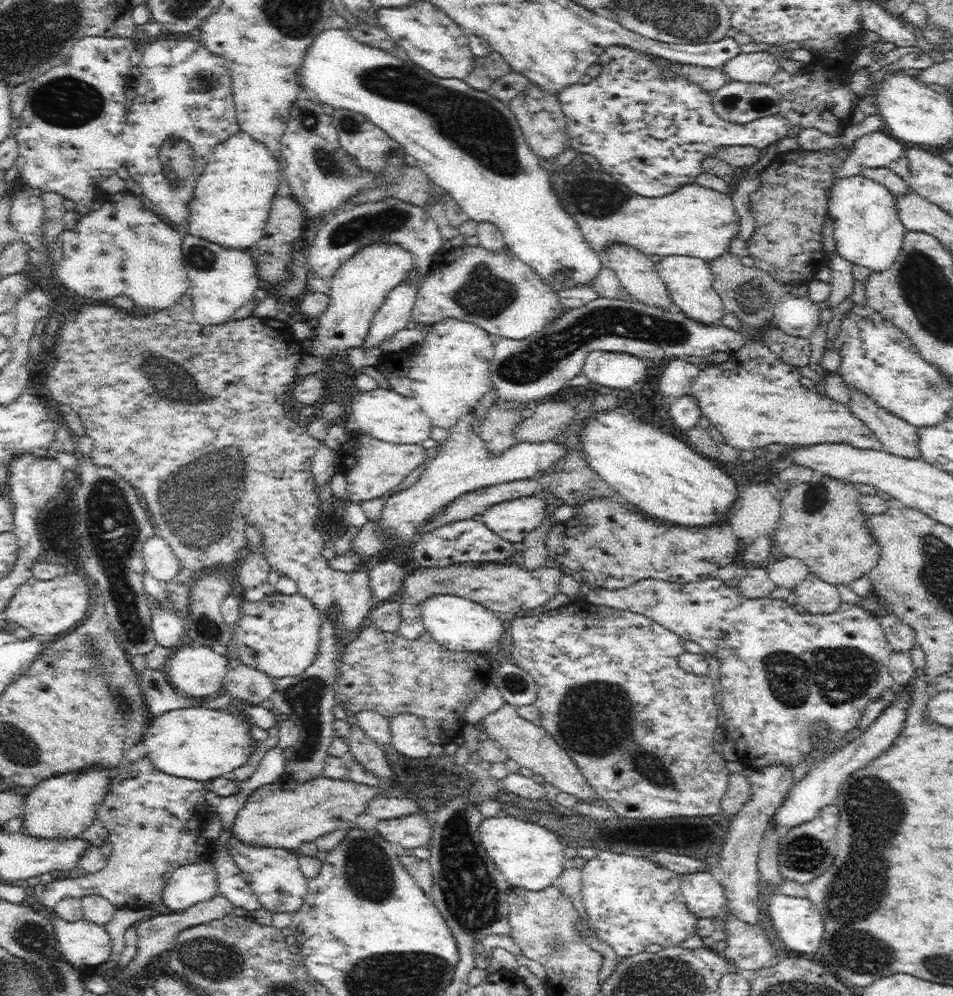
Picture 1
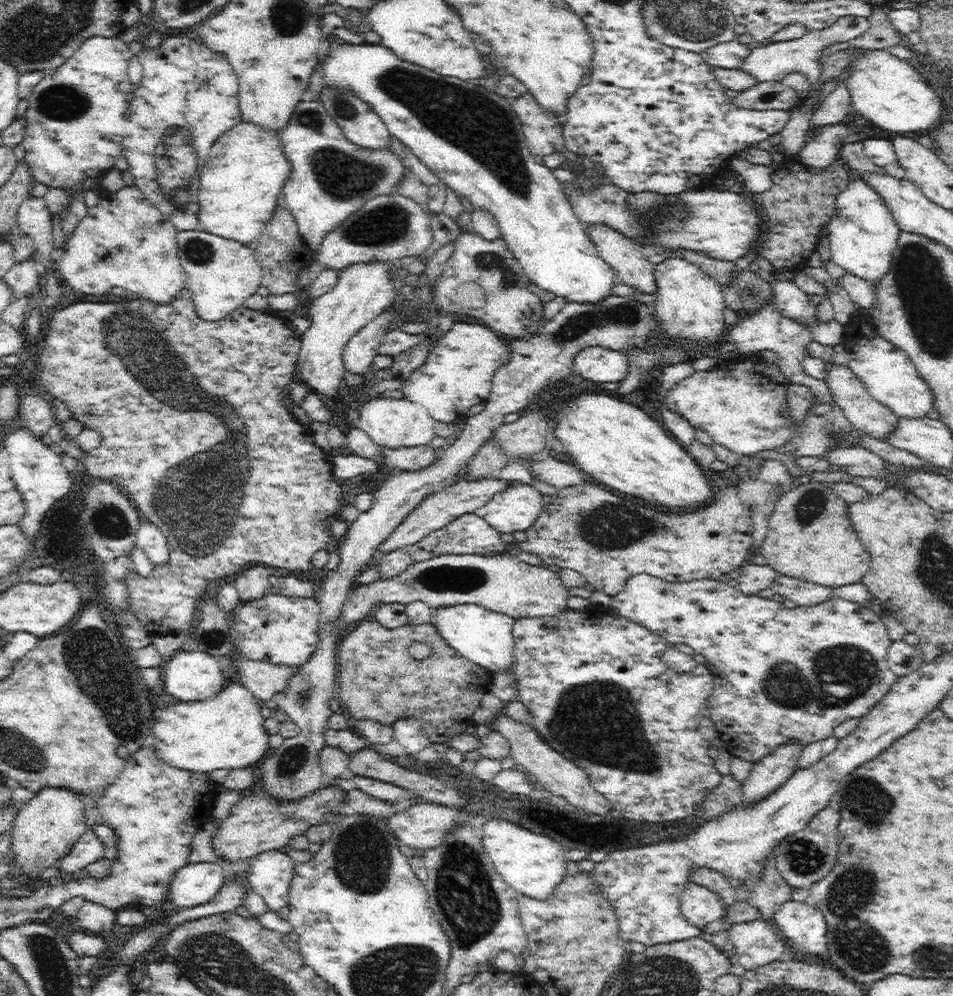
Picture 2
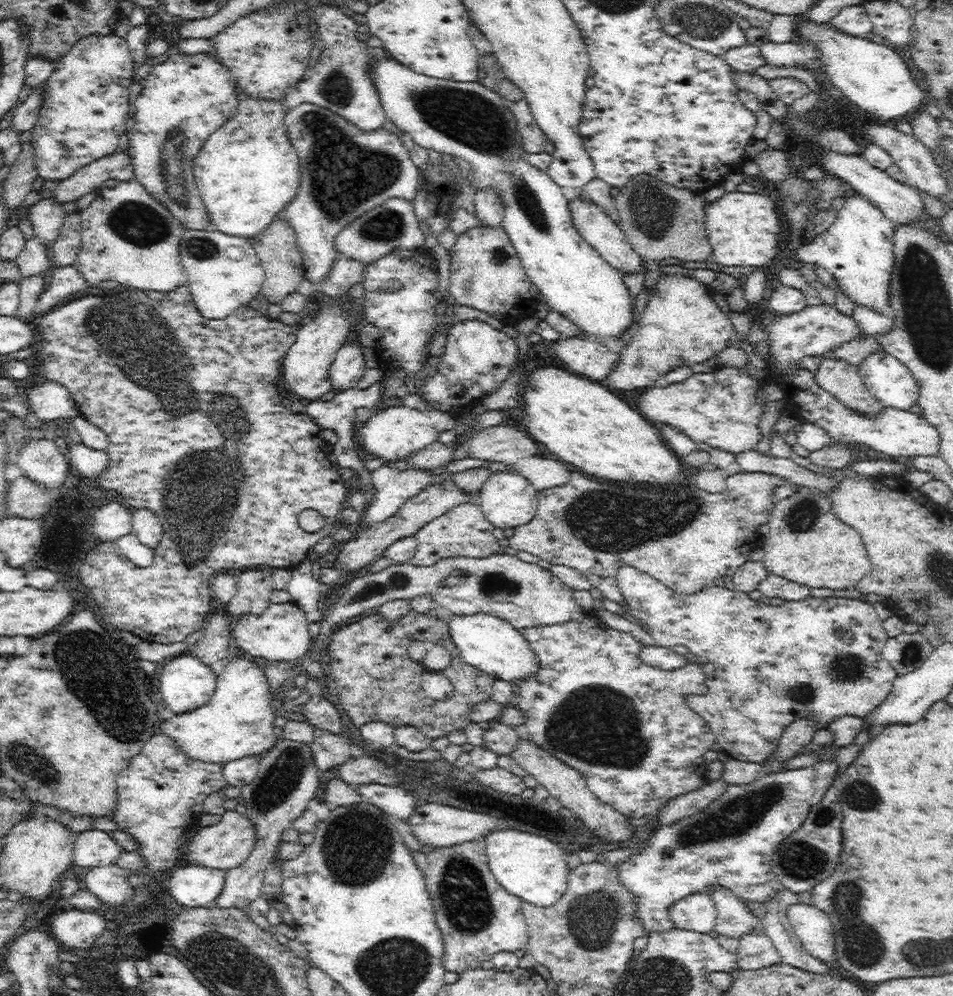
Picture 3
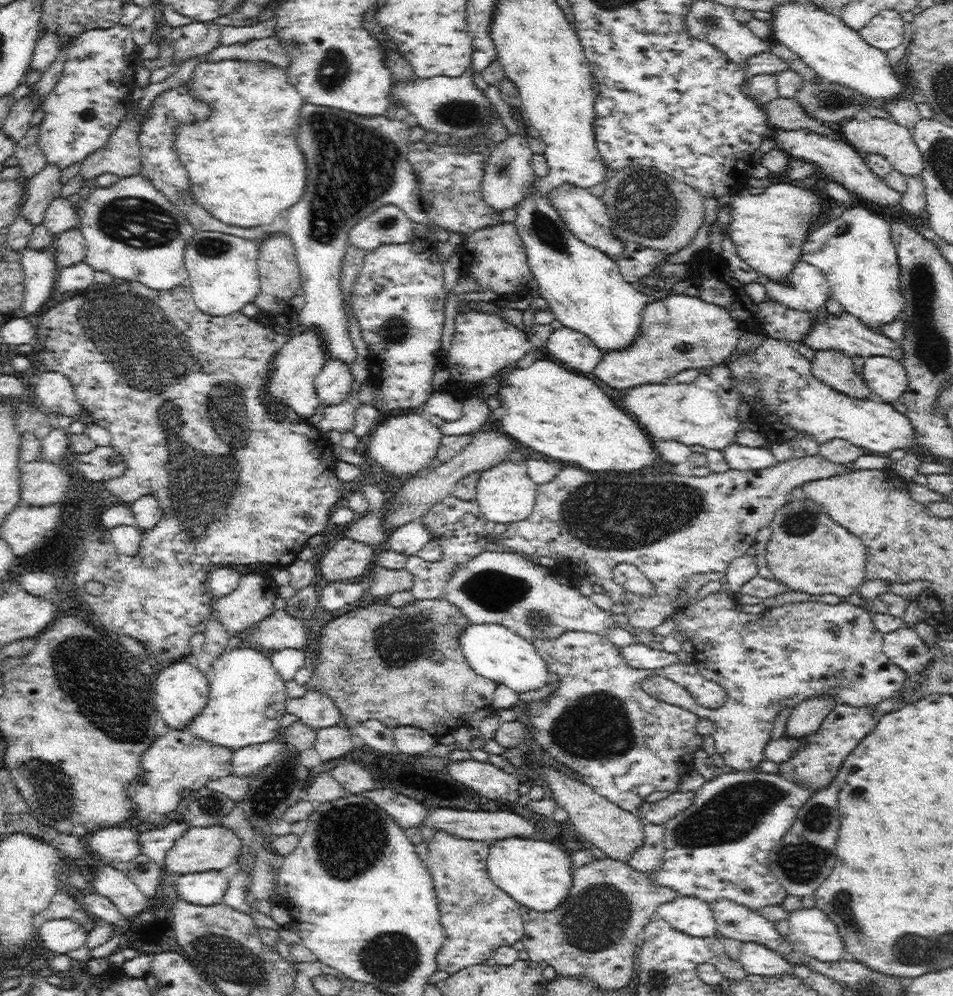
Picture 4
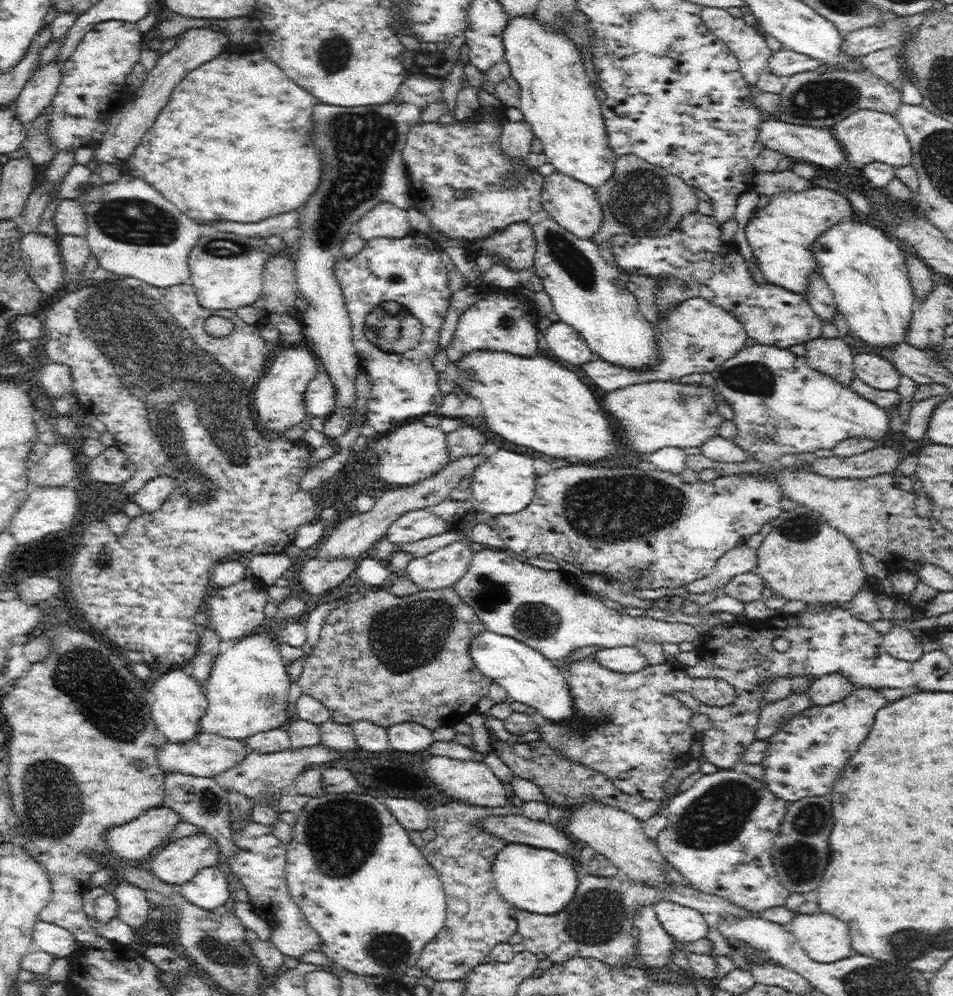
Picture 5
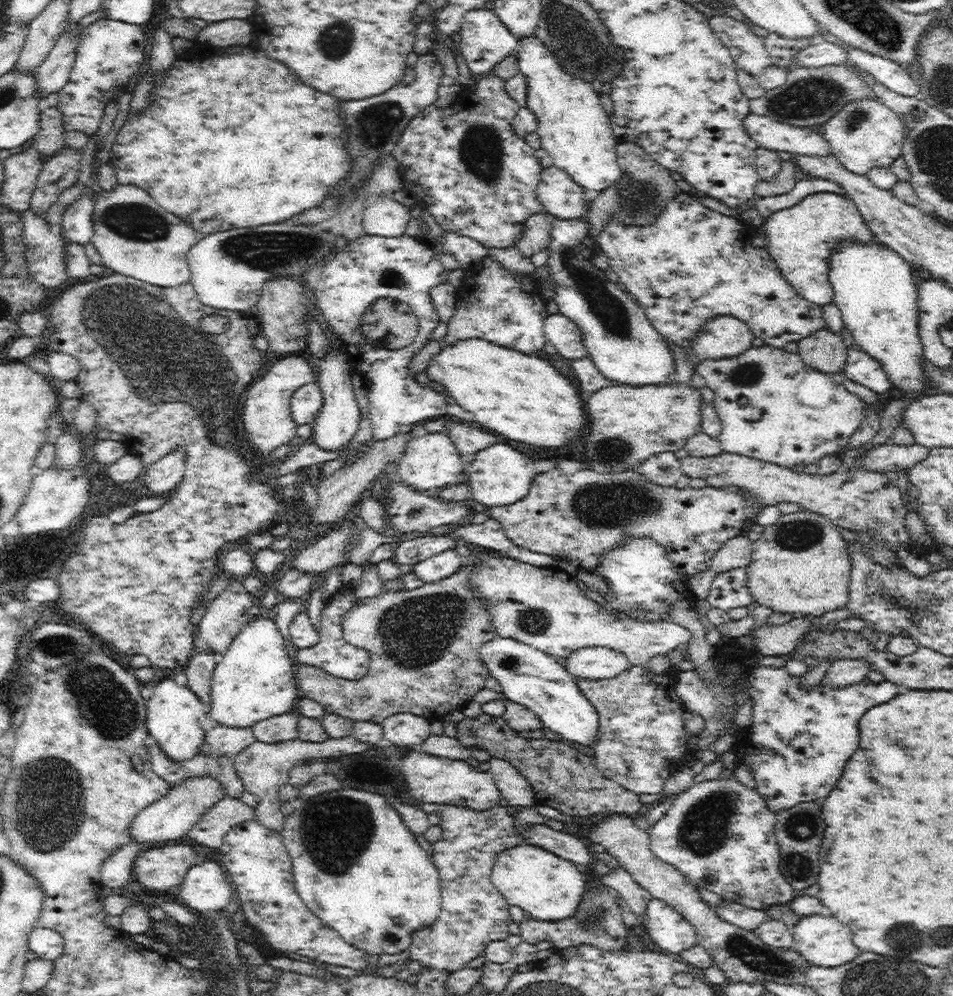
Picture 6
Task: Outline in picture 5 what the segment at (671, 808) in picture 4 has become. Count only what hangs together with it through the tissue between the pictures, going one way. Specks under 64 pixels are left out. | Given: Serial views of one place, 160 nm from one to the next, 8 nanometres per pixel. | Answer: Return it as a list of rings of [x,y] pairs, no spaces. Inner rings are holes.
[[[541,738],[527,743],[514,743],[512,746],[502,739],[491,742],[491,744],[492,751],[512,770],[515,776],[531,780],[541,788],[543,796],[551,806],[572,808],[585,803],[592,797],[596,797],[602,803],[633,814],[641,821],[654,816],[656,812],[664,811],[662,802],[622,792],[611,780],[608,780],[605,774],[567,760],[566,757],[548,746]]]

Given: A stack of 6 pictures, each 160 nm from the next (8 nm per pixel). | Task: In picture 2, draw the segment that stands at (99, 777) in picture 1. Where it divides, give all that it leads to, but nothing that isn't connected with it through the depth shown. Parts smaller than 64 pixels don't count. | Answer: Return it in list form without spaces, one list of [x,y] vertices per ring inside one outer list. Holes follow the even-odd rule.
[[[44,787],[41,788],[36,795],[32,795],[26,803],[24,803],[17,811],[17,815],[13,820],[13,828],[10,830],[12,841],[12,852],[15,864],[15,872],[23,874],[27,877],[36,877],[45,868],[56,867],[57,862],[65,857],[74,843],[77,843],[80,836],[90,829],[86,825],[86,816],[84,809],[87,805],[84,803],[84,795],[70,791],[70,789],[62,789],[62,787]]]

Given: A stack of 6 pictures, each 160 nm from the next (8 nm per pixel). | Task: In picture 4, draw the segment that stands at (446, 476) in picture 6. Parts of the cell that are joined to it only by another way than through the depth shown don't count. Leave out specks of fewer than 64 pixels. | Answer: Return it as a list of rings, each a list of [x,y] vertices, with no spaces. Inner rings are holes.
[[[416,413],[394,415],[377,423],[368,450],[371,459],[394,477],[421,474],[436,463],[438,446],[443,438],[440,427],[436,427]]]

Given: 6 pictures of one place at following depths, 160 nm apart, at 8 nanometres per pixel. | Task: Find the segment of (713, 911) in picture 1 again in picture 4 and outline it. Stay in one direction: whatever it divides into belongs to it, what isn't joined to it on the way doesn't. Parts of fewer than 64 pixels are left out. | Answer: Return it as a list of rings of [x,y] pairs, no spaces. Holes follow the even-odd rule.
[[[682,895],[672,902],[661,904],[656,916],[690,937],[717,936],[717,923],[710,903],[695,896]]]

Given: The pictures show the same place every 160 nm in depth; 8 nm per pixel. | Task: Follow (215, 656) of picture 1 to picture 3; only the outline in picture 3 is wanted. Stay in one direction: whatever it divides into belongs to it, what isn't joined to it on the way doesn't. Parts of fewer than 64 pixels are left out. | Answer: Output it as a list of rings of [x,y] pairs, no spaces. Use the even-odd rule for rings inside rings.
[[[182,654],[173,658],[174,660],[167,660],[164,663],[160,676],[159,691],[163,696],[160,710],[163,715],[167,715],[171,710],[180,714],[204,706],[212,698],[216,686],[216,674],[198,657],[193,654]]]

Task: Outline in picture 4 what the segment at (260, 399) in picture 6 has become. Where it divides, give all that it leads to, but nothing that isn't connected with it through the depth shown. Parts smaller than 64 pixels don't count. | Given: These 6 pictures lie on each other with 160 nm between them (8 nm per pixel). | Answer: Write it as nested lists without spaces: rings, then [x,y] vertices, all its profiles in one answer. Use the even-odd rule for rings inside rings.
[[[316,330],[300,333],[285,342],[272,360],[272,372],[265,388],[265,398],[272,397],[291,407],[302,420],[313,416],[319,405],[314,378],[320,374],[328,356],[325,343]]]

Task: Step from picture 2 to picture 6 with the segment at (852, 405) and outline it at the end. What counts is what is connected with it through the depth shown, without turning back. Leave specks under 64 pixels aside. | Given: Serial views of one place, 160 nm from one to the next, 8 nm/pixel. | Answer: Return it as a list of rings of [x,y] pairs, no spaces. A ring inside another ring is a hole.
[[[825,327],[802,338],[797,344],[797,353],[805,364],[823,373],[841,375],[849,347],[844,345],[839,333]]]

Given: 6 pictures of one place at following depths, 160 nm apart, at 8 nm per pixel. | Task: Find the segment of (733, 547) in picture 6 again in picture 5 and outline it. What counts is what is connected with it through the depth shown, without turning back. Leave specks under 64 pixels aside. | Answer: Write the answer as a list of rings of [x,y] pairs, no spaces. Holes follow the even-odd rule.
[[[740,544],[728,552],[724,552],[716,562],[714,573],[704,579],[686,586],[690,593],[702,594],[720,585],[728,584],[734,576],[755,572],[757,568],[757,550]]]

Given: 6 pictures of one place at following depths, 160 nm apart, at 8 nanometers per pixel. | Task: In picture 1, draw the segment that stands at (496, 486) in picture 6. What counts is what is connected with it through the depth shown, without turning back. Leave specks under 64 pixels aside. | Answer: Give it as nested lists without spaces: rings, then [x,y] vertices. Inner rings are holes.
[[[536,495],[526,496],[494,504],[480,517],[500,538],[522,543],[523,538],[542,524],[547,505]]]

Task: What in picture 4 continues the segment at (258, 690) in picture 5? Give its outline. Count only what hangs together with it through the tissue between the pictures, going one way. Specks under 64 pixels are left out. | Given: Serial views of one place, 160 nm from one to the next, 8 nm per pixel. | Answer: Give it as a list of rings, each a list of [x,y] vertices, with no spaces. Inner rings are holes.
[[[245,647],[224,651],[220,658],[214,660],[209,673],[209,699],[200,714],[197,714],[185,727],[194,736],[206,740],[214,745],[226,747],[226,749],[236,750],[250,746],[250,744],[262,744],[275,740],[281,730],[280,721],[286,714],[286,701],[288,691],[284,685],[285,680],[273,667],[270,657],[266,651]]]

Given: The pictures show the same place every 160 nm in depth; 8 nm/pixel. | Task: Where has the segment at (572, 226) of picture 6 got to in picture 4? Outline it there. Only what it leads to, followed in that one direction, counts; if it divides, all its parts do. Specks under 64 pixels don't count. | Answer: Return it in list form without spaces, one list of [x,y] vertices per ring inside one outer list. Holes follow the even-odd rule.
[[[530,183],[524,198],[517,204],[516,219],[513,223],[524,243],[527,261],[533,278],[538,282],[541,297],[546,300],[555,318],[562,322],[564,327],[590,337],[603,352],[624,350],[637,337],[644,309],[650,302],[650,293],[646,290],[639,291],[632,283],[626,282],[613,258],[574,236],[552,206],[548,196],[530,193],[532,186],[533,183]]]

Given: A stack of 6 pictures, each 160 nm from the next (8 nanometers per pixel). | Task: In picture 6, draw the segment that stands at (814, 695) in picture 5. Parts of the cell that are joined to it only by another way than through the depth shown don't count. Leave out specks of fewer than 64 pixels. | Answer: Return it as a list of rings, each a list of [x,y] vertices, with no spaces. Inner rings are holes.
[[[840,658],[829,664],[823,684],[832,688],[852,686],[867,678],[866,674],[869,670],[871,670],[869,662],[863,658]]]

